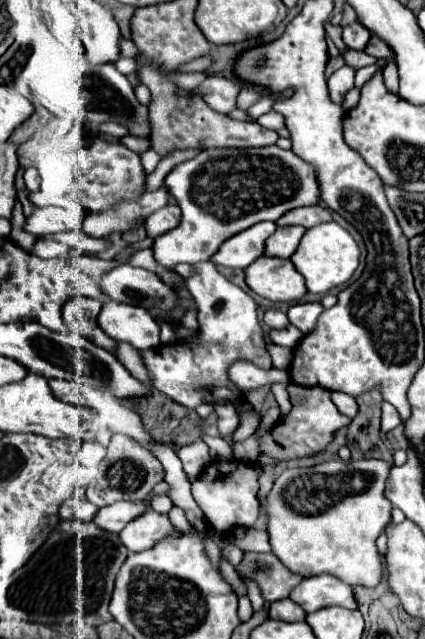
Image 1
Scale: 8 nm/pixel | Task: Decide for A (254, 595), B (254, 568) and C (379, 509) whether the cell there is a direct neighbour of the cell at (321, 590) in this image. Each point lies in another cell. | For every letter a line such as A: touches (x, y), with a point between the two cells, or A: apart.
A: apart
B: touches (294, 587)
C: touches (334, 575)

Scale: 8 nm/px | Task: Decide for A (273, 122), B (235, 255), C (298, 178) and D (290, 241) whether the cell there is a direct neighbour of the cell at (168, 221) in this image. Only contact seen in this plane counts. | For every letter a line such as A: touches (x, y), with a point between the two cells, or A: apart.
A: apart
B: apart
C: touches (173, 227)
D: apart

